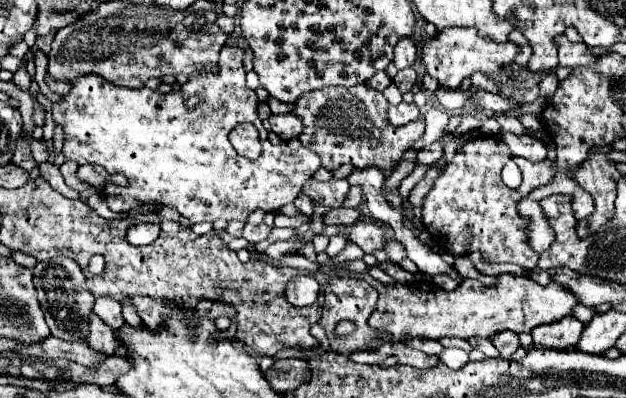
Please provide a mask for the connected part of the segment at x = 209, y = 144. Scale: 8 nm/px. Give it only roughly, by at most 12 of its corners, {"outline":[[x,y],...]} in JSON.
{"outline":[[244,50],[170,94],[76,80],[52,114],[66,160],[122,172],[110,210],[194,224],[292,204],[308,148],[258,160]]}

